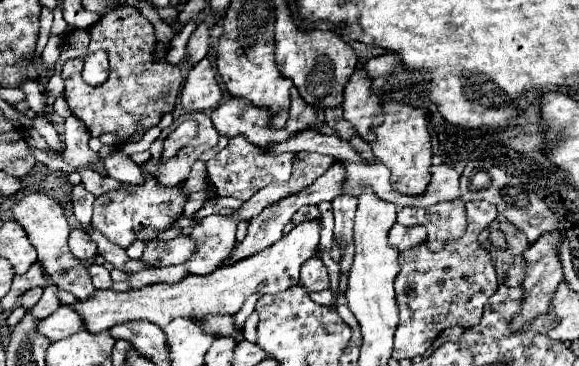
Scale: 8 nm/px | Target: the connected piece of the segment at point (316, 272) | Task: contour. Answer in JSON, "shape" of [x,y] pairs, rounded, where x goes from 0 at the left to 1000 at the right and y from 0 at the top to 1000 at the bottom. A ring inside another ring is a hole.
{"shape":[[[542,697],[539,708],[532,708],[522,724],[516,768],[532,795],[556,795],[556,790],[570,784],[566,740],[549,697]]]}

